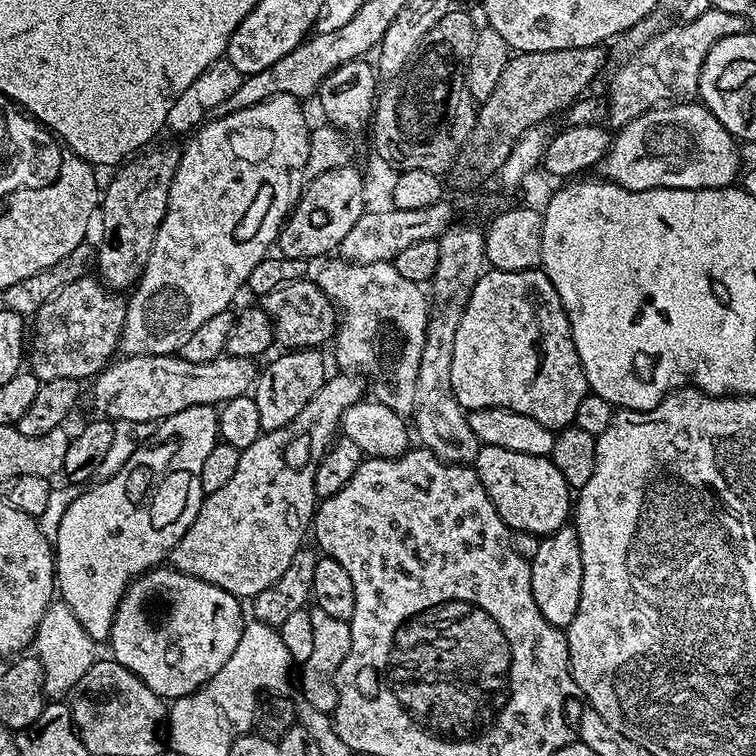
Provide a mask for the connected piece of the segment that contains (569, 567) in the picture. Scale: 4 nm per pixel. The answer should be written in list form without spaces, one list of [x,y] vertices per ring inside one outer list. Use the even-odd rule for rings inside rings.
[[[565,526],[543,537],[538,554],[530,563],[530,586],[542,618],[558,629],[567,630],[578,614],[578,600],[582,598],[582,550],[575,527]]]

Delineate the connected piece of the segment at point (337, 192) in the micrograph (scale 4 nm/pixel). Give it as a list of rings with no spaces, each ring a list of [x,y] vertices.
[[[352,167],[328,170],[305,183],[300,199],[280,229],[279,255],[312,262],[315,261],[315,256],[324,258],[339,249],[346,234],[353,229],[358,218],[362,218],[365,212],[363,196],[365,173],[360,168]]]

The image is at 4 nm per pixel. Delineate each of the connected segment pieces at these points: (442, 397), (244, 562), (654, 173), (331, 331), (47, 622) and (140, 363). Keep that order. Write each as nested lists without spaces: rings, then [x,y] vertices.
[[[458,303],[442,309],[441,312],[433,311],[429,315],[426,346],[422,346],[422,362],[418,368],[414,432],[415,435],[416,432],[420,435],[419,443],[432,451],[439,460],[444,460],[447,464],[468,466],[476,461],[482,445],[474,430],[470,430],[468,412],[452,393],[450,358],[454,354],[454,334],[458,330],[461,311]]]
[[[347,370],[339,374],[341,376],[329,375],[325,379],[318,394],[310,398],[298,418],[278,430],[263,433],[254,442],[254,446],[241,451],[238,470],[234,470],[230,482],[226,482],[222,490],[214,490],[205,495],[200,503],[198,518],[194,518],[190,530],[186,530],[182,538],[178,538],[178,542],[168,553],[166,560],[171,567],[202,582],[210,582],[237,598],[251,598],[262,594],[262,590],[274,586],[274,582],[282,578],[286,566],[294,562],[294,554],[305,543],[304,531],[309,531],[316,511],[318,497],[314,490],[314,474],[318,470],[318,462],[324,457],[332,441],[337,439],[342,428],[344,411],[366,396],[363,375]]]
[[[691,100],[657,105],[623,125],[617,131],[610,151],[601,161],[600,171],[609,183],[622,185],[635,192],[662,188],[714,189],[735,185],[742,172],[740,164],[742,148],[736,137],[710,114],[703,103]]]
[[[305,278],[295,280],[289,284],[283,284],[278,290],[274,290],[268,296],[263,297],[262,307],[272,319],[272,334],[277,345],[281,344],[281,349],[295,350],[297,348],[314,348],[319,349],[320,344],[324,344],[333,339],[338,327],[338,309],[333,304],[324,291],[317,286],[315,279]]]
[[[63,602],[52,603],[46,614],[42,614],[42,622],[38,622],[34,648],[37,648],[35,651],[38,653],[44,675],[44,695],[52,702],[63,701],[72,693],[74,686],[78,686],[78,682],[86,674],[86,670],[90,670],[98,659],[97,641],[92,640],[90,634],[86,634],[86,630],[82,630],[82,622],[74,618],[74,610],[70,610],[70,606]]]
[[[179,354],[171,356],[124,356],[116,358],[103,368],[91,381],[92,404],[97,413],[103,414],[112,422],[129,420],[130,422],[159,422],[178,414],[178,410],[186,410],[190,406],[219,406],[225,400],[245,395],[255,385],[258,368],[255,363],[246,358],[238,358],[221,354],[210,362],[190,362]]]

